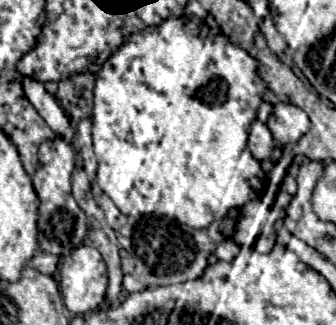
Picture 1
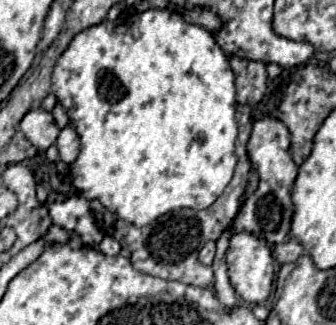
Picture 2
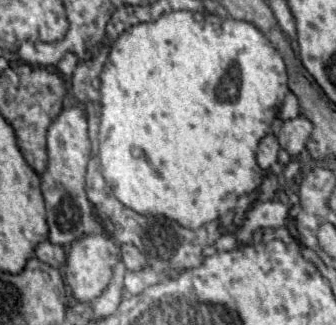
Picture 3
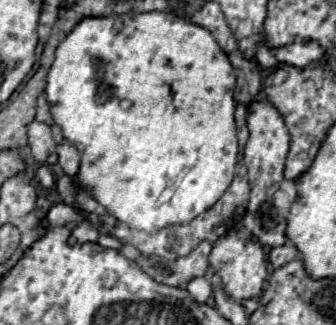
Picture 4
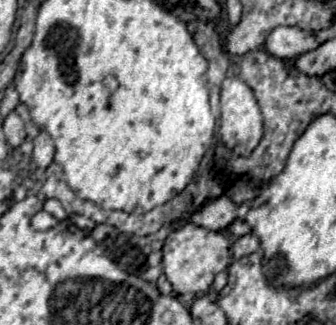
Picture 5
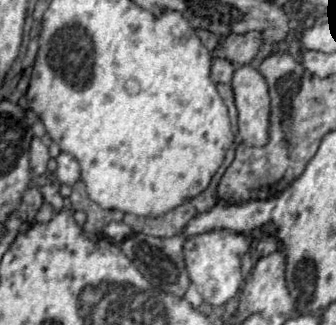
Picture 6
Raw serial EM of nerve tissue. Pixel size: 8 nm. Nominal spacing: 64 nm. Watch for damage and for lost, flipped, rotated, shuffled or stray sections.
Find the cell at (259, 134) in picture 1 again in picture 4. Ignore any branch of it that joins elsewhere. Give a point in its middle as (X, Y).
(68, 159)

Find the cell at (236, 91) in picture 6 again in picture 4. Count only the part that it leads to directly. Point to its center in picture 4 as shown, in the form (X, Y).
(270, 195)

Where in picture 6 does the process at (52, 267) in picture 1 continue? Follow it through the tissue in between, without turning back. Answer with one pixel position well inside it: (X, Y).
(266, 246)

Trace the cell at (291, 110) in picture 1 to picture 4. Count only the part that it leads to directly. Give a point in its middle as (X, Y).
(41, 143)

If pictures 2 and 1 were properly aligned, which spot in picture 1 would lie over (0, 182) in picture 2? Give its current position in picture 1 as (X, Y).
(332, 180)

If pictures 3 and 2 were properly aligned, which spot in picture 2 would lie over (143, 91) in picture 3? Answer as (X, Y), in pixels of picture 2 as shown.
(192, 91)

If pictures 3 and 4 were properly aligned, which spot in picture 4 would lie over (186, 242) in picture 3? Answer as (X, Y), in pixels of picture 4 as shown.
(149, 242)

